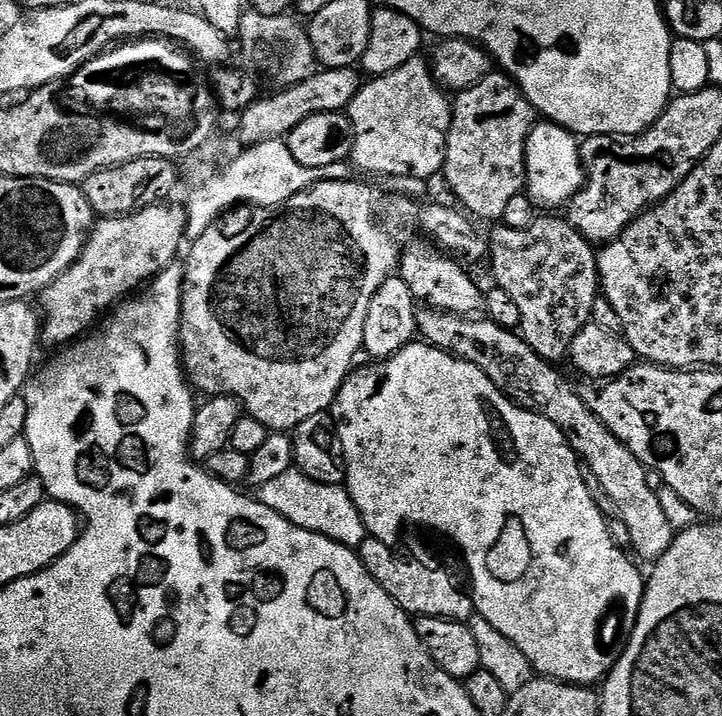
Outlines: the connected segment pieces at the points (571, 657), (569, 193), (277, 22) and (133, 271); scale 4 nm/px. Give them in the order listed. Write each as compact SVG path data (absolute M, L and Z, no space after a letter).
M413 342L387 360L372 362L369 368L359 368L340 387L330 411L336 421L335 434L344 455L346 487L354 506L358 506L358 514L362 514L362 522L369 537L395 545L404 524L421 524L424 528L433 528L434 531L449 536L464 551L464 560L472 575L470 595L475 611L500 634L504 634L526 656L531 667L541 677L563 680L566 684L599 685L612 671L628 643L631 630L636 625L636 616L640 612L640 603L644 600L646 580L643 575L640 577L639 570L632 565L633 557L625 549L619 548L614 538L610 538L610 530L606 530L606 522L602 514L598 514L598 506L594 506L594 498L590 498L586 482L582 482L581 461L570 442L566 442L562 430L558 430L550 418L542 418L542 414L522 408L509 400L498 390L498 386L494 386L494 382L490 382L486 373L478 370L478 366L459 360L441 348L433 348L427 342Z
M540 120L533 125L524 151L525 195L535 207L565 205L584 186L584 167L580 158L577 137L549 120Z
M251 10L245 11L240 17L238 39L244 47L245 58L251 62L253 66L250 66L259 75L266 75L278 88L302 83L313 75L318 64L307 29L290 17L288 14L271 16Z
M164 202L151 204L129 216L110 216L97 219L93 223L78 259L53 284L39 293L38 308L42 313L42 323L38 340L41 345L49 344L52 350L56 350L81 339L101 319L105 310L111 309L117 302L147 285L167 264L177 259L176 251L179 250L180 243L185 243L186 240L185 209L180 206L167 208L166 205Z

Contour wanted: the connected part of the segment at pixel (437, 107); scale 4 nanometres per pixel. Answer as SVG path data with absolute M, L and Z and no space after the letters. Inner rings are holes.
M420 54L410 62L398 66L398 70L390 74L361 83L358 94L346 110L348 119L352 121L352 164L361 173L373 172L374 175L384 178L413 176L428 182L432 180L431 176L439 177L444 170L448 131L452 125L452 106L449 93L432 76L431 63L425 57L423 60L423 55Z

